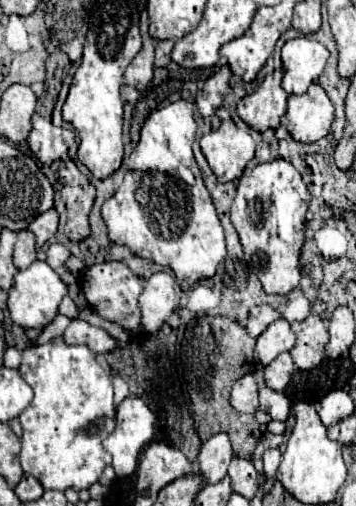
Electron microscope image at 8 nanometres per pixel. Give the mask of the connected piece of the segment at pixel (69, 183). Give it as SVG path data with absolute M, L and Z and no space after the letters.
M72 160L59 167L59 177L63 189L63 199L67 205L67 225L65 235L71 241L83 241L89 237L89 211L95 201L95 187L81 173Z

